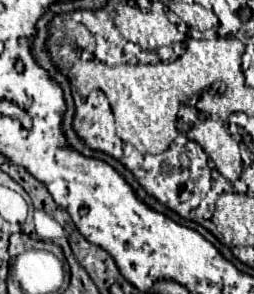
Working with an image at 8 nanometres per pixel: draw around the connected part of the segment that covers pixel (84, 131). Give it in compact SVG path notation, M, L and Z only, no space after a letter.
M95 89L86 98L76 94L73 97L75 103L73 128L86 145L92 150L99 150L116 157L129 171L140 171L140 155L136 155L136 151L132 151L133 146L124 143L116 134L113 111L105 93Z

